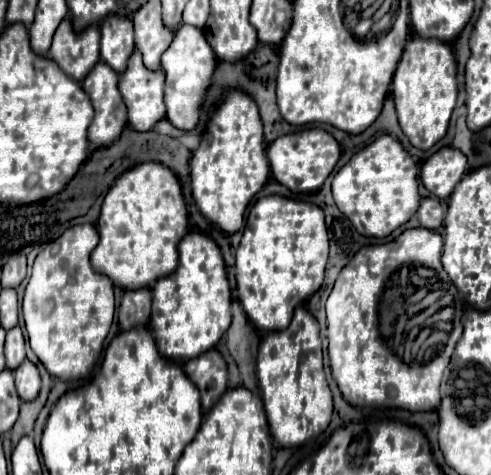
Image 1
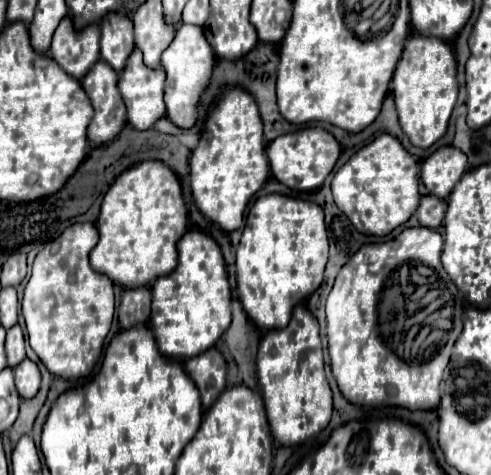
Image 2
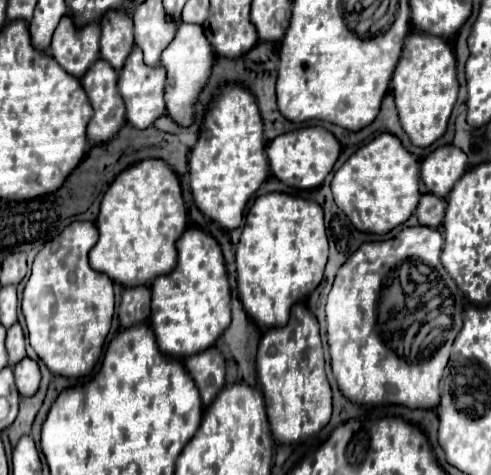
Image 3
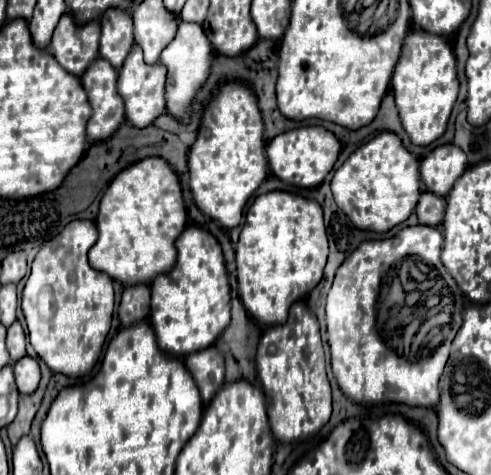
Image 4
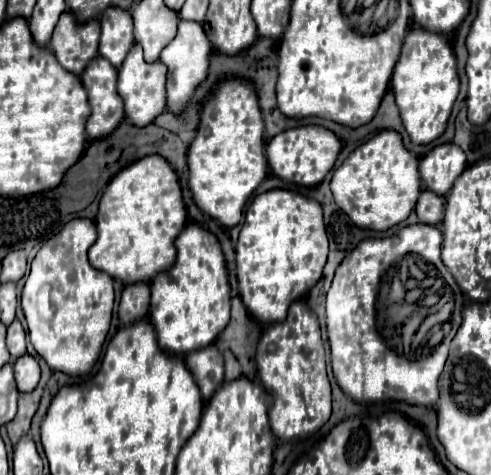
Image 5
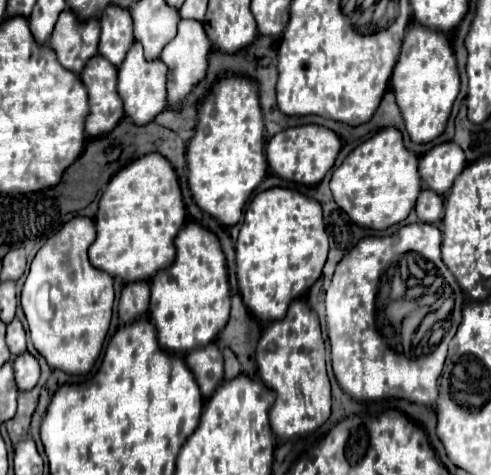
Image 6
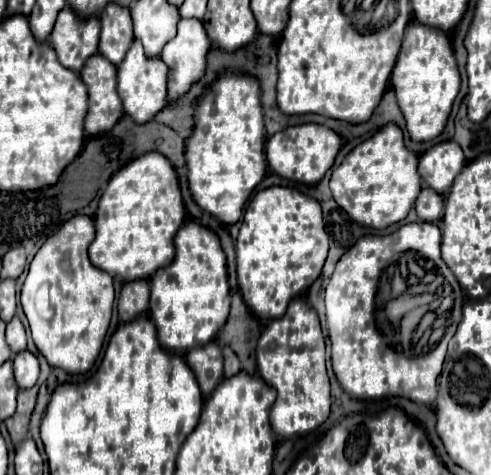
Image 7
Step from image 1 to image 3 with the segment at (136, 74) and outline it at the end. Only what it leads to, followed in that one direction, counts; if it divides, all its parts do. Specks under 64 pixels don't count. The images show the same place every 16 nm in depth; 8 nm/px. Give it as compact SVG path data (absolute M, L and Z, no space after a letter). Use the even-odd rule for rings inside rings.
M134 46L132 54L128 56L124 68L120 70L120 80L118 80L118 90L120 90L120 96L124 98L124 104L126 104L126 116L128 116L128 122L134 126L134 128L150 128L160 116L166 114L166 104L164 104L164 68L158 66L158 68L148 68L144 62L142 62L142 52L138 46Z

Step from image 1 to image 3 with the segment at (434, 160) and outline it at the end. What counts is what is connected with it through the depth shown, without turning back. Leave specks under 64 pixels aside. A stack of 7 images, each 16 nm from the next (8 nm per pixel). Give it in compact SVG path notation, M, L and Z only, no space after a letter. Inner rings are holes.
M440 146L426 160L422 160L420 174L428 192L446 198L454 184L468 168L466 154L456 146Z

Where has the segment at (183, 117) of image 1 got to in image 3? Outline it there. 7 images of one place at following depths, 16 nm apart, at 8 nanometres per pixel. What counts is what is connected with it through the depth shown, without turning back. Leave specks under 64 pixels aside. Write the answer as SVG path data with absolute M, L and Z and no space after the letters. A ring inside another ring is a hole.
M180 22L176 38L162 52L162 66L166 68L166 74L168 74L166 76L166 96L164 96L166 110L168 110L168 116L178 126L192 126L194 116L196 116L194 104L210 78L214 58L216 56L212 56L212 46L208 44L208 40L204 40L202 28L196 24Z

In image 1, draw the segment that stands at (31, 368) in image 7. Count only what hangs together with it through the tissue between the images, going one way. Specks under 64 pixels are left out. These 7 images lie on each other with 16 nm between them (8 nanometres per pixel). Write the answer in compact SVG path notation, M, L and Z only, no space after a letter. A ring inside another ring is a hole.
M30 360L20 364L20 368L16 368L14 378L16 378L16 390L18 390L20 400L30 402L38 396L38 392L40 392L40 374L38 374L36 366Z

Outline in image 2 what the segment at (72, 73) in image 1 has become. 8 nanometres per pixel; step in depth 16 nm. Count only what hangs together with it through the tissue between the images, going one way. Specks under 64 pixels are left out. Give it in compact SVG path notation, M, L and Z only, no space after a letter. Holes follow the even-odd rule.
M64 18L54 32L48 56L72 78L82 80L88 70L100 60L100 28L90 24L84 30L74 30L70 18Z

